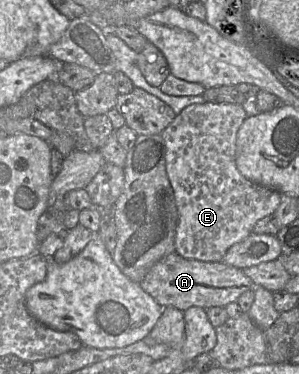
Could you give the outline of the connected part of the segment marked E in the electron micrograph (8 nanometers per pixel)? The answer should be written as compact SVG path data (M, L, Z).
M230 103L192 104L187 106L161 133L166 145L166 172L174 190L179 223L176 252L184 258L221 262L227 250L247 238L255 223L272 215L280 204L281 193L249 181L236 166L236 142L239 128L248 117L243 105Z

